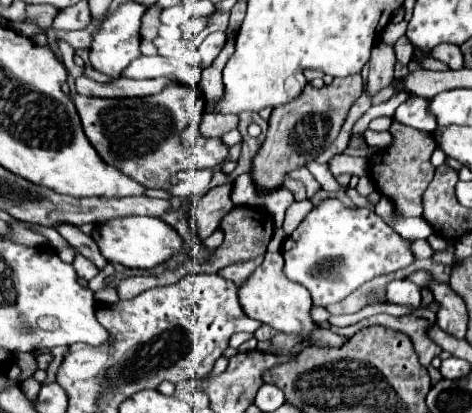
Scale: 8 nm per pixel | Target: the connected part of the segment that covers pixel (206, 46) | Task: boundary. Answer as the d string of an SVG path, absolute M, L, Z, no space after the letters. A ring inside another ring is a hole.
M222 31L210 33L210 35L204 39L204 43L200 45L200 57L202 57L200 69L206 69L206 67L212 65L212 61L214 61L214 59L218 57L218 53L222 51L224 43L226 43L226 35L224 35Z

